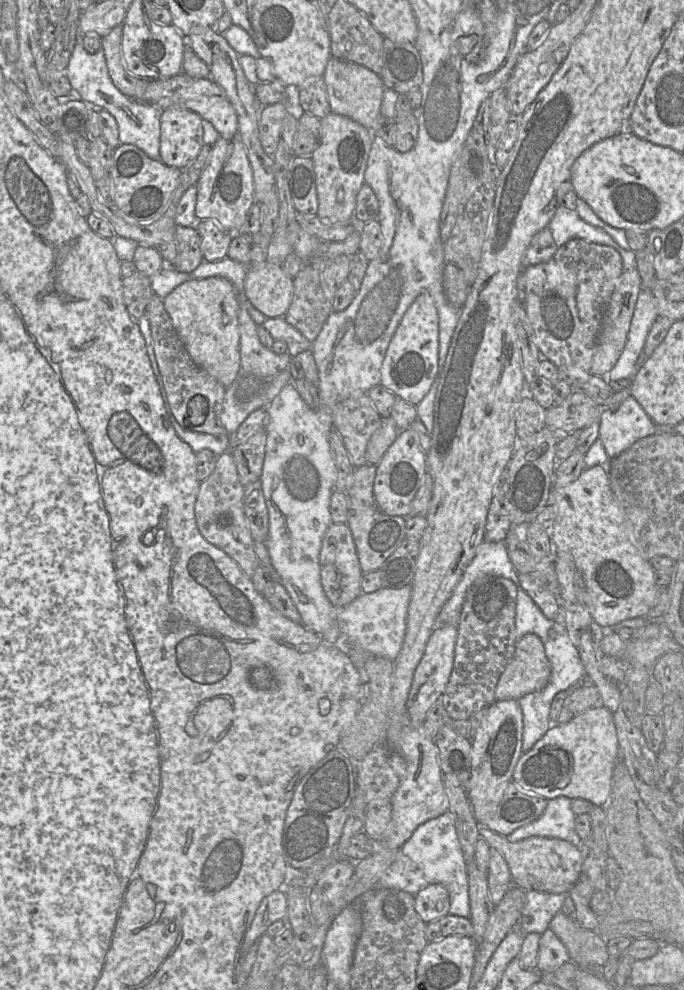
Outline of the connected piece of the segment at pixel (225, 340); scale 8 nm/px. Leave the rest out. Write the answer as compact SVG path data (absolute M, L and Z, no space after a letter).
M221 277L191 279L171 291L163 304L193 362L228 388L241 373L239 305L232 283Z

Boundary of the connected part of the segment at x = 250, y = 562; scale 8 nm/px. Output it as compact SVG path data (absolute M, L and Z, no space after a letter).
M230 451L217 456L210 476L200 483L194 517L201 536L231 557L249 578L260 565L256 556L243 505L244 487L239 480L237 467Z

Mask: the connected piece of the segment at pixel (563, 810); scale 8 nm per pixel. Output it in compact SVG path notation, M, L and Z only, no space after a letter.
M558 796L548 799L544 813L537 820L517 828L506 837L510 842L533 836L558 838L579 847L581 838L575 829L575 817L571 808L571 799Z

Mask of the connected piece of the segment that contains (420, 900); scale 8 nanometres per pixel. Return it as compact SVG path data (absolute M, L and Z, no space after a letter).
M431 884L414 896L414 908L421 920L428 924L449 915L450 898L441 884Z

